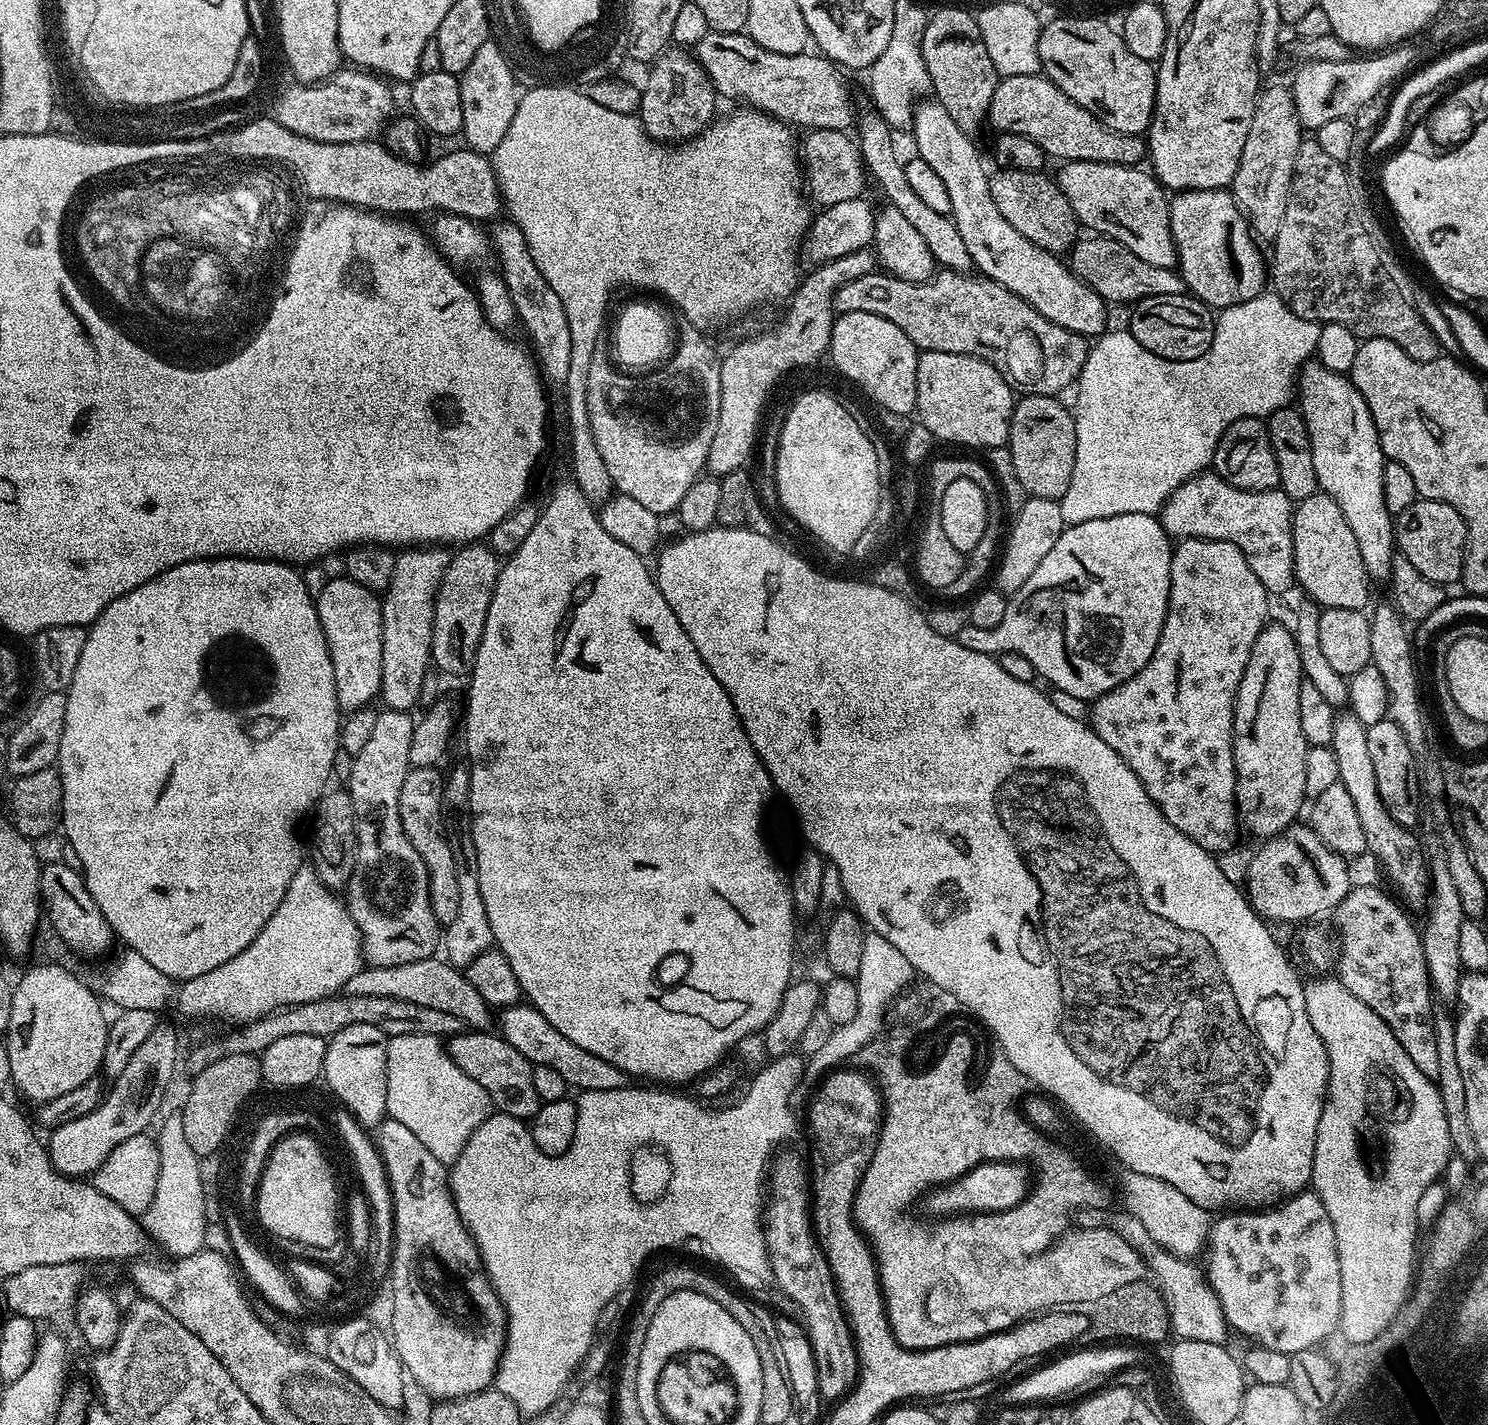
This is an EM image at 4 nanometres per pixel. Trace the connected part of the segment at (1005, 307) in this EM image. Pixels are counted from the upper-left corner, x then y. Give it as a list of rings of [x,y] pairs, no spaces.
[[[873,270],[839,288],[832,299],[832,306],[837,313],[878,314],[878,318],[894,322],[894,326],[898,326],[898,330],[902,330],[902,334],[906,334],[906,338],[910,338],[910,342],[918,350],[977,356],[979,360],[997,368],[1021,393],[1059,397],[1063,388],[1071,389],[1080,379],[1080,371],[1088,357],[1089,341],[1077,332],[1071,332],[1042,318],[1042,314],[1038,314],[1034,306],[1006,290],[1006,286],[989,280],[983,274],[972,275],[968,272],[940,270],[931,280],[915,284],[897,276],[889,276],[883,270]]]

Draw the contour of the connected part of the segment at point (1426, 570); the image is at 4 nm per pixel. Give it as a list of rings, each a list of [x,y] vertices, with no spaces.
[[[1418,498],[1413,504],[1406,506],[1406,510],[1398,513],[1394,525],[1395,547],[1399,555],[1406,557],[1410,566],[1418,570],[1418,574],[1441,586],[1461,583],[1464,549],[1468,547],[1468,527],[1462,514],[1458,514],[1454,506],[1446,502]]]

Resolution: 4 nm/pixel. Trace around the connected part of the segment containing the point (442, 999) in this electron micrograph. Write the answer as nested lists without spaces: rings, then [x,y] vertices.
[[[440,958],[419,960],[402,966],[361,967],[358,974],[354,974],[354,977],[344,984],[343,991],[348,996],[402,998],[402,1002],[415,1002],[418,1006],[446,1010],[472,1030],[488,1030],[494,1024],[493,1009],[482,998],[482,994],[478,994],[478,990],[470,986],[467,975],[457,965],[449,964]]]

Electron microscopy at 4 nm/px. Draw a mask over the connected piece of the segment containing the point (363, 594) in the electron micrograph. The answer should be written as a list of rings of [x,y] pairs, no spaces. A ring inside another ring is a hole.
[[[339,574],[328,580],[315,593],[318,618],[322,622],[322,630],[326,634],[326,646],[330,654],[330,662],[334,662],[334,690],[338,698],[341,713],[349,714],[360,708],[367,708],[380,694],[382,682],[382,626],[384,615],[380,609],[381,597],[366,586],[351,580],[347,574]]]

